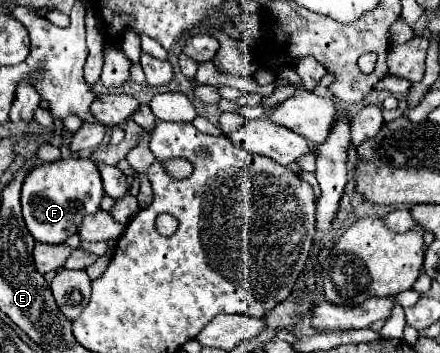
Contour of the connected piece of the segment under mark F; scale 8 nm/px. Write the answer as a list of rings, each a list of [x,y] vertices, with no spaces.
[[[59,159],[53,163],[43,163],[33,167],[23,181],[23,219],[35,241],[59,245],[77,233],[83,217],[99,211],[101,197],[101,175],[91,159]]]

